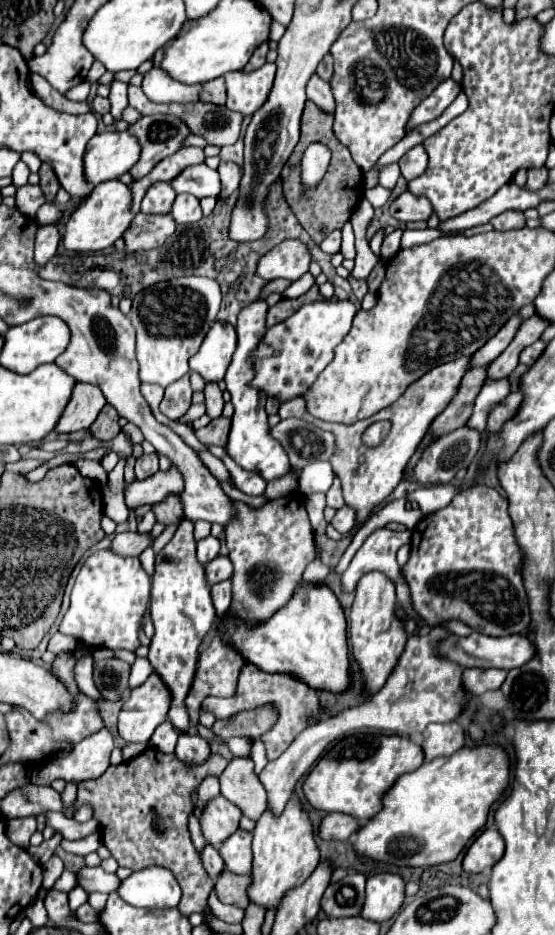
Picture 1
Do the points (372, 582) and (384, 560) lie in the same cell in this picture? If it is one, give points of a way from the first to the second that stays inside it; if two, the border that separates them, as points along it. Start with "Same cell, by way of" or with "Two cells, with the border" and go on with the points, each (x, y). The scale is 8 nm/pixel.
Two cells, with the border (355, 592), (358, 581), (364, 575), (366, 575), (366, 573), (372, 571), (384, 572), (393, 581), (399, 607)

